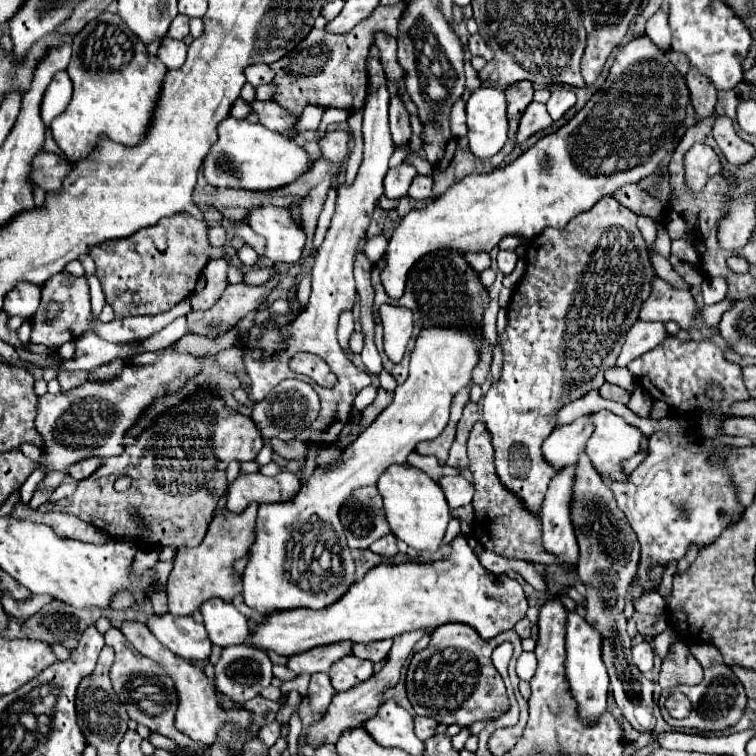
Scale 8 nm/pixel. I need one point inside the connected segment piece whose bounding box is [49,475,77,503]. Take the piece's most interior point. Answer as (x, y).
(69, 485)

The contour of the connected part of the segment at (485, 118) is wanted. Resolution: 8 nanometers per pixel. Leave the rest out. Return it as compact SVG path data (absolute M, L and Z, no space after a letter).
M479 87L467 99L467 139L479 159L495 155L507 141L505 95L493 87Z

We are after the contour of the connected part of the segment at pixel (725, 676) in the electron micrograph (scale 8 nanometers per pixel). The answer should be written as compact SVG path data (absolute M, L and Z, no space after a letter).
M695 643L695 645L691 645L691 653L701 663L701 667L705 669L705 679L699 685L683 687L683 693L689 697L693 709L691 709L689 717L673 719L665 709L665 697L661 697L659 707L661 707L663 719L673 727L695 727L701 731L725 731L725 729L733 727L745 711L745 703L747 703L745 689L743 689L741 681L737 681L737 675L731 671L731 667L725 665L723 655L717 647L707 645L707 643Z

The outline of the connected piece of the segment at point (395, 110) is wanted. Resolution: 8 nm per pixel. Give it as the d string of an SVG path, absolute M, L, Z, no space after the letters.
M399 93L391 97L389 105L389 123L391 123L391 135L395 145L401 145L409 141L411 137L411 125L409 125L409 111L405 109L405 103Z

